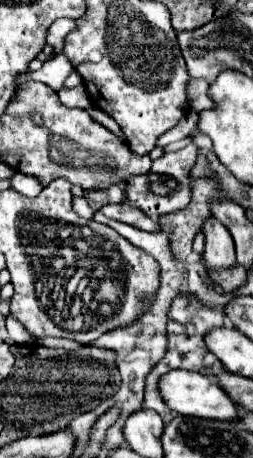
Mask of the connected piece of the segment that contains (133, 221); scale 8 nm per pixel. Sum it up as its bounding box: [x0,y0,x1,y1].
[100,202,160,232]

